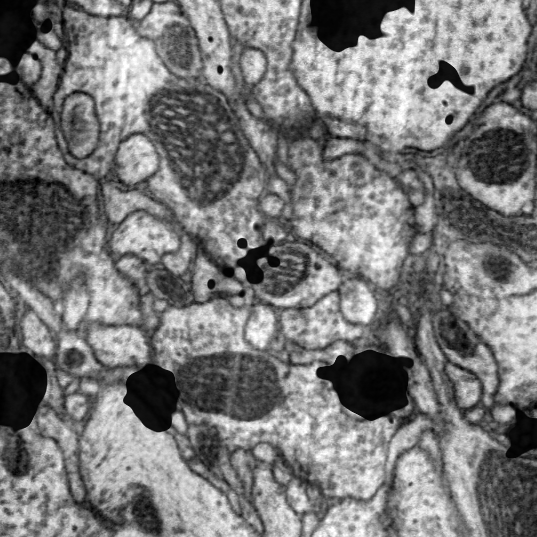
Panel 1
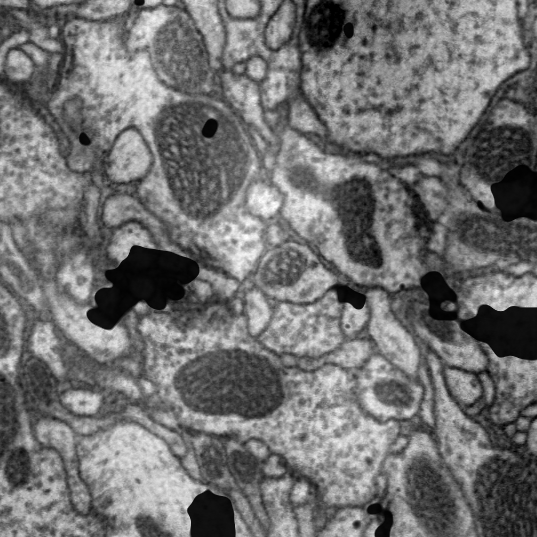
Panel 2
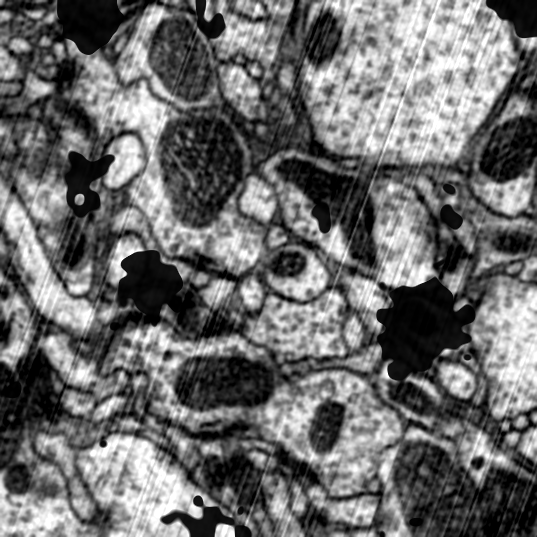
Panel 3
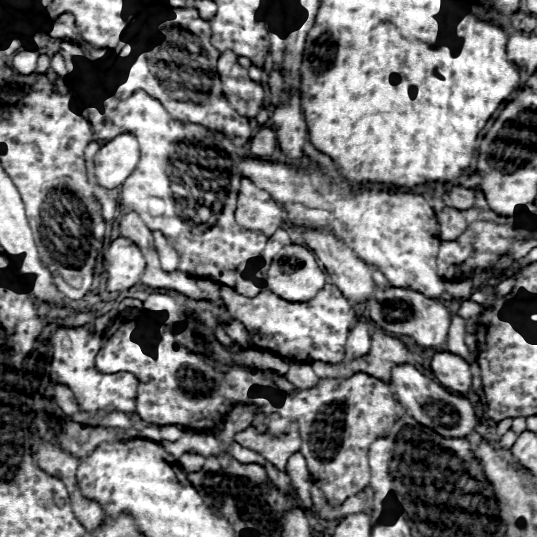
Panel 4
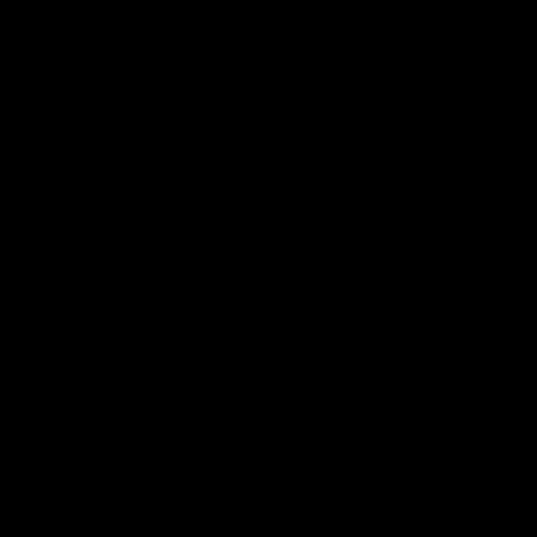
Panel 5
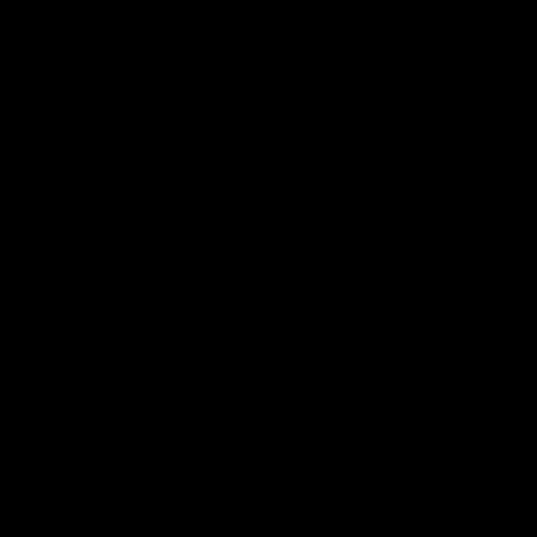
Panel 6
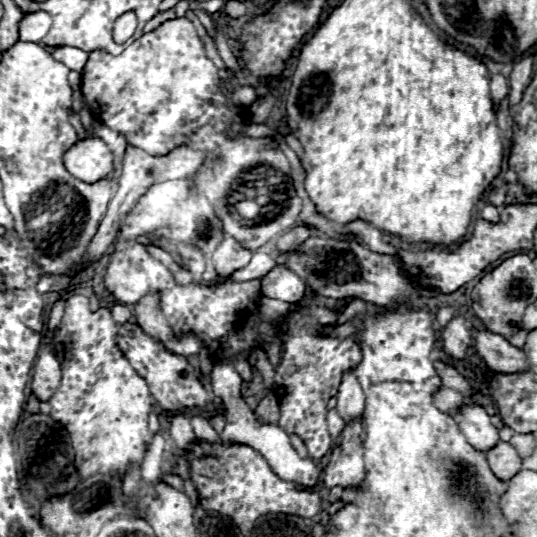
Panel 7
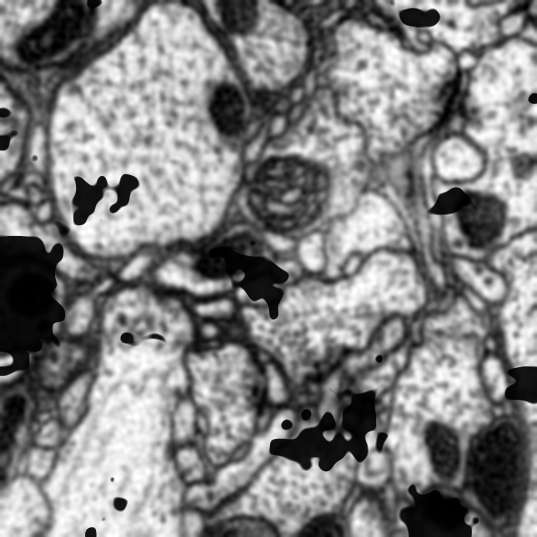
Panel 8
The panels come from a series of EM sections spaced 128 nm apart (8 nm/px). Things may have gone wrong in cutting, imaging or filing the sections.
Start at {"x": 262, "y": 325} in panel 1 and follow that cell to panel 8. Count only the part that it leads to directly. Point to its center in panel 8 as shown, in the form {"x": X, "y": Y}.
{"x": 309, "y": 251}

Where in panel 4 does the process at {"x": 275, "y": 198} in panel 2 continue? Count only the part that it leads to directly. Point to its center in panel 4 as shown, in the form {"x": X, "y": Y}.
{"x": 256, "y": 209}

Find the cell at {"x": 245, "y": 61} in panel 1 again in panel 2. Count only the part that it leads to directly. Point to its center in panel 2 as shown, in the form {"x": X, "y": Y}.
{"x": 257, "y": 69}

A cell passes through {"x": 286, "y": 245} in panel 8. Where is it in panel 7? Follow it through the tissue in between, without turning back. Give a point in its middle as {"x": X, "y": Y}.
{"x": 295, "y": 238}

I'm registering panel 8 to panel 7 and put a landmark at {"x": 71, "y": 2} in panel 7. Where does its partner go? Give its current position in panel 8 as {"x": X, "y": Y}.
{"x": 465, "y": 2}

